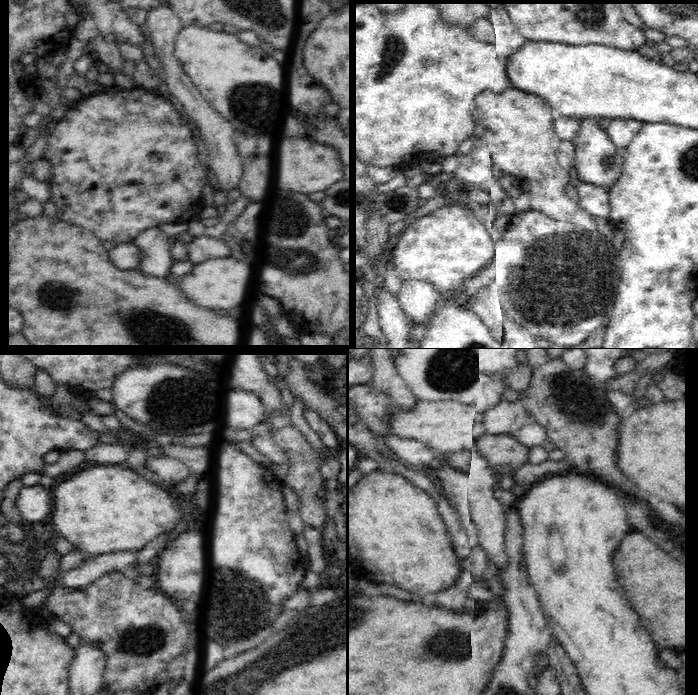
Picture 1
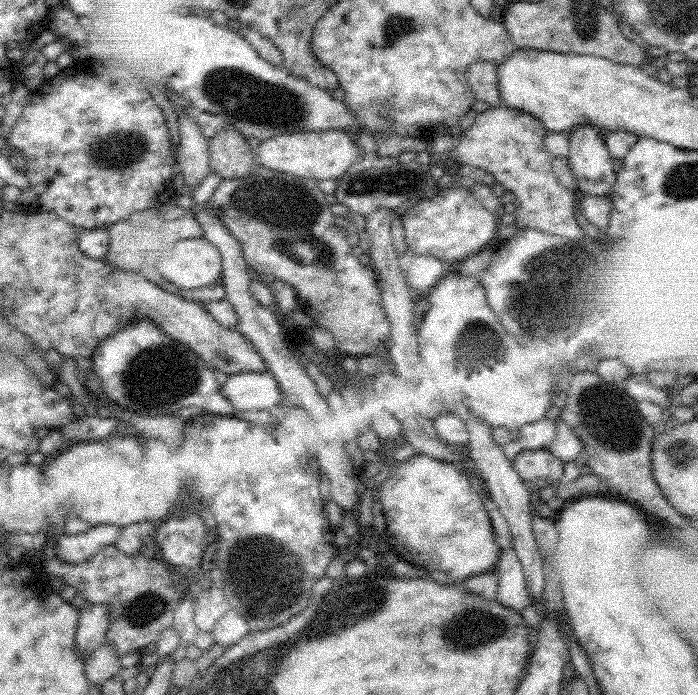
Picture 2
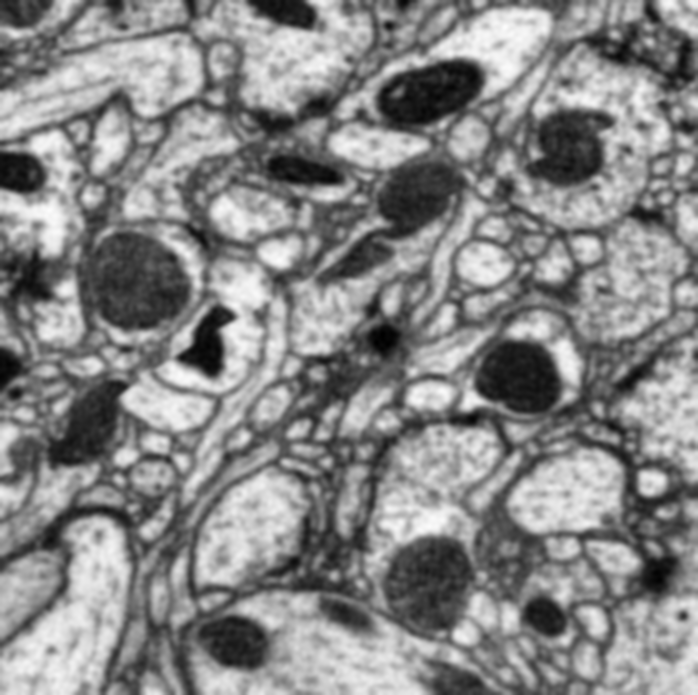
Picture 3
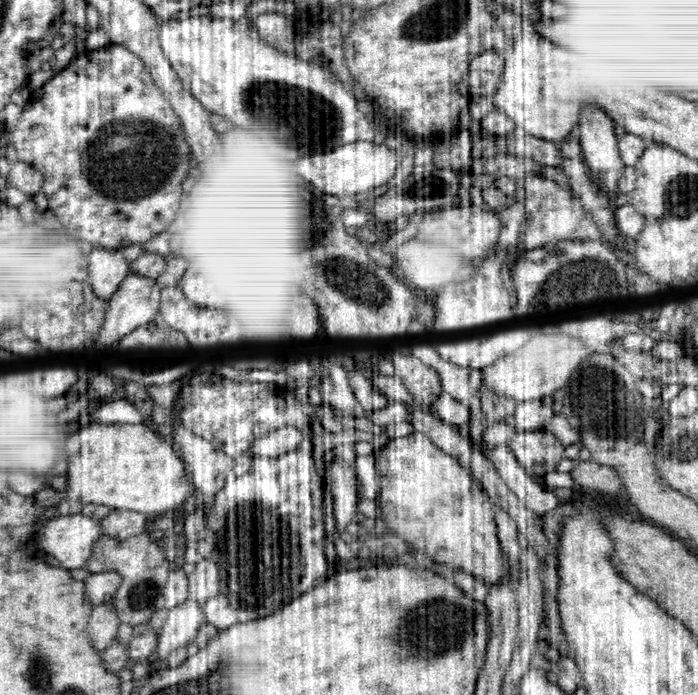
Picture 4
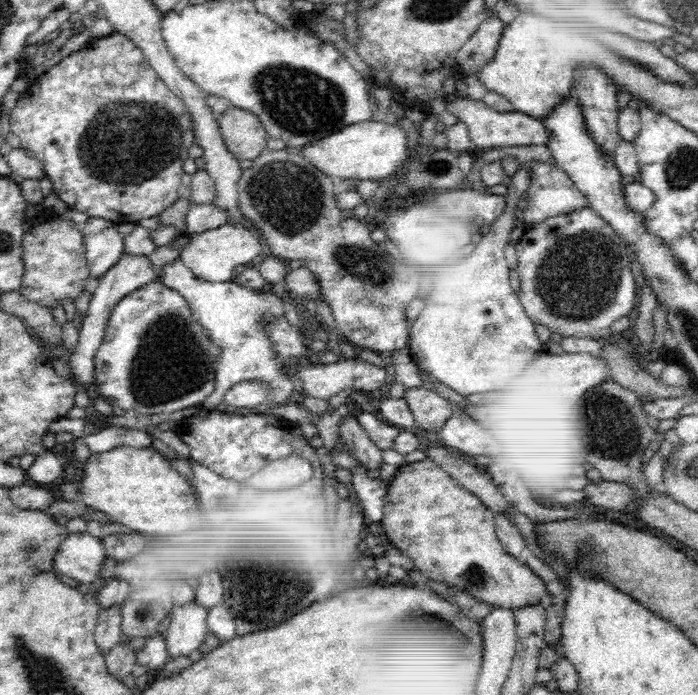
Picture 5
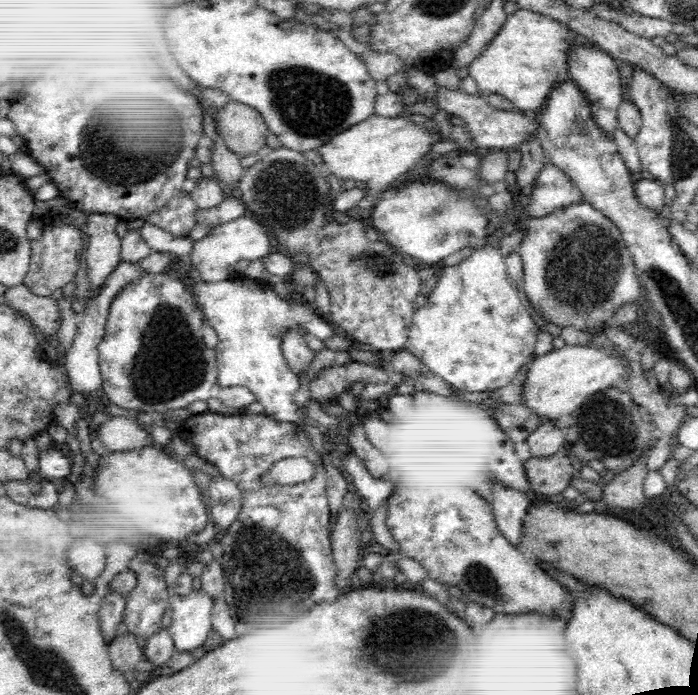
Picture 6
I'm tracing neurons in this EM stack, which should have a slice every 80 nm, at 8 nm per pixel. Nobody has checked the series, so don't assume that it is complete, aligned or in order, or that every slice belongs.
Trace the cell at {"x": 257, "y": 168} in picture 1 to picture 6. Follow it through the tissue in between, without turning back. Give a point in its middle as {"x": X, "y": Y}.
{"x": 244, "y": 131}

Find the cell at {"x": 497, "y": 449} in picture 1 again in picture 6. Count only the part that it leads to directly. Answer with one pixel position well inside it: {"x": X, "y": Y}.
{"x": 549, "y": 476}

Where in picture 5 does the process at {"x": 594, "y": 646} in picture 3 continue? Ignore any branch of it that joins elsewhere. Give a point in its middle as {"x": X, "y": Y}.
{"x": 108, "y": 633}

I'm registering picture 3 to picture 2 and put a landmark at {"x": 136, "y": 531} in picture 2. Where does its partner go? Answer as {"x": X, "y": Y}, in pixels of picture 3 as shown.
{"x": 558, "y": 539}

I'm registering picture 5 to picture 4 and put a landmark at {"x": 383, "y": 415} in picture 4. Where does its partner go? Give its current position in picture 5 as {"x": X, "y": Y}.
{"x": 387, "y": 445}

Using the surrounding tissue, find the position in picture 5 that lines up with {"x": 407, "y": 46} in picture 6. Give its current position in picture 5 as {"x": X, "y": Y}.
{"x": 407, "y": 46}

